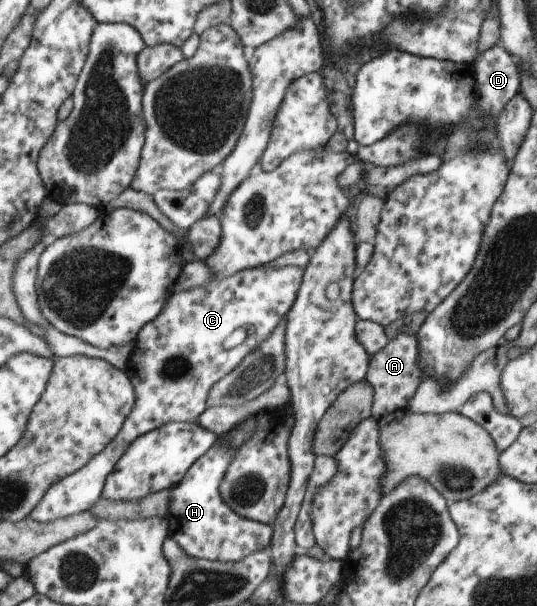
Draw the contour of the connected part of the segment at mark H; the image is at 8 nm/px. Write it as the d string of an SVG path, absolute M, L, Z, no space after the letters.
M255 420L244 421L226 435L217 437L216 443L192 464L183 480L169 491L170 515L165 519L171 529L170 537L174 538L189 556L234 563L254 552L269 549L273 526L239 516L224 503L219 492L220 482L233 453L242 442L253 436L256 428Z

